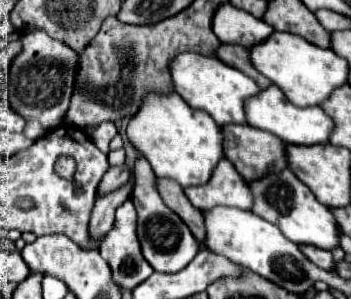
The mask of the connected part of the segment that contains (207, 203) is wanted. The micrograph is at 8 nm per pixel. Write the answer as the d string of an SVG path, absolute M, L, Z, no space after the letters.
M226 158L220 162L214 178L206 186L190 186L184 192L202 212L208 212L216 206L234 206L242 210L252 210L254 206L254 196L248 182L242 180Z

